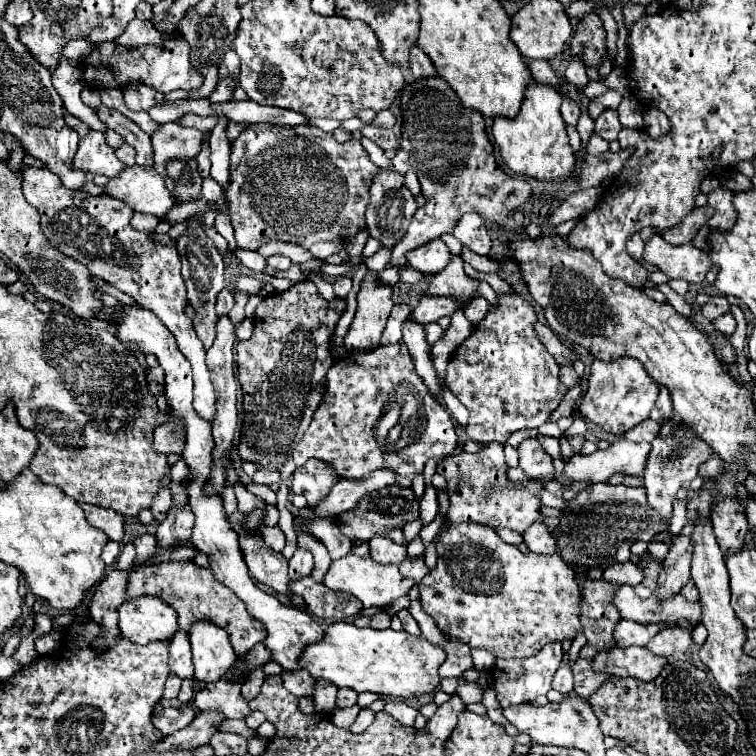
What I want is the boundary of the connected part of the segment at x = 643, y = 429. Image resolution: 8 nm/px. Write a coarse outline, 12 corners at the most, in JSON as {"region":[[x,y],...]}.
{"region":[[645,419],[623,437],[651,443],[657,437],[657,423]]}

